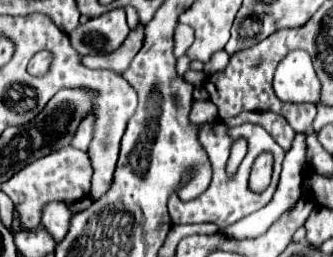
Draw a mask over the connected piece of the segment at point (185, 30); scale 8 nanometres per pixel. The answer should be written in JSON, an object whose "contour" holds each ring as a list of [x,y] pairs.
{"contour":[[[180,24],[174,40],[176,40],[176,44],[174,44],[174,56],[180,58],[192,46],[192,42],[194,42],[194,30],[190,30],[190,26],[186,26],[186,24]]]}

